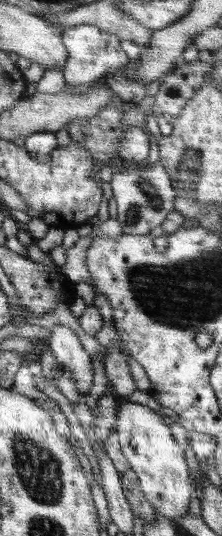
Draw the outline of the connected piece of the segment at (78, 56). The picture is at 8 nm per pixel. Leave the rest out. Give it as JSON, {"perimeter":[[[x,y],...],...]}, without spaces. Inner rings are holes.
{"perimeter":[[[82,23],[68,27],[61,33],[61,39],[64,41],[66,51],[70,57],[66,59],[63,76],[66,84],[82,85],[96,82],[103,78],[107,73],[114,73],[117,70],[126,67],[131,61],[128,59],[124,50],[120,47],[120,39],[108,31],[102,31],[94,24]]]}

